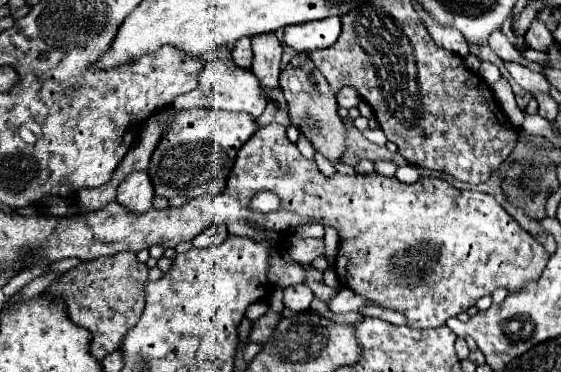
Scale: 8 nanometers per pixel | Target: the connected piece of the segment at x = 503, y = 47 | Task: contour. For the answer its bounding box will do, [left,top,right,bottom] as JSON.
[488,30,545,74]

